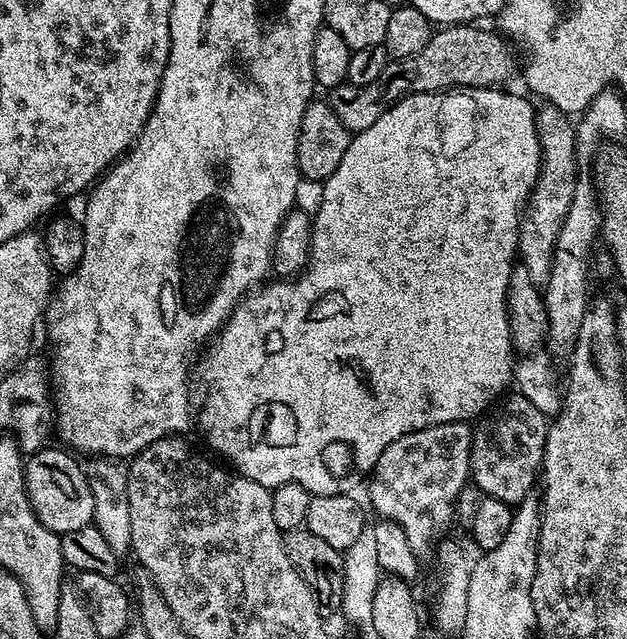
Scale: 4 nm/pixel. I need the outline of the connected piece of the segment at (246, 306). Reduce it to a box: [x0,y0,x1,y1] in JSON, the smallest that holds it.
[199,86,540,496]

